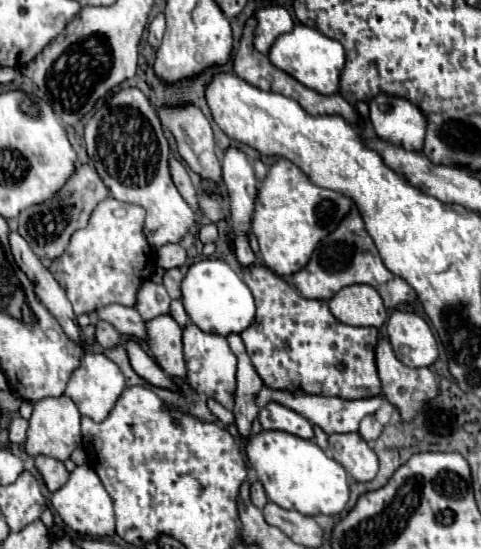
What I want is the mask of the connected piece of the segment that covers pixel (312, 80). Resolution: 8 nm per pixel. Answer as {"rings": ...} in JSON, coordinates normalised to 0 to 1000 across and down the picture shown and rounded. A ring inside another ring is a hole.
{"rings":[[[620,44],[603,62],[586,62],[561,87],[557,106],[570,120],[578,120],[582,128],[595,128],[603,138],[611,138],[620,149],[628,149],[644,164],[657,164],[678,175],[699,171],[707,164],[707,135],[719,117],[715,87],[703,73],[682,69],[644,47]]]}

